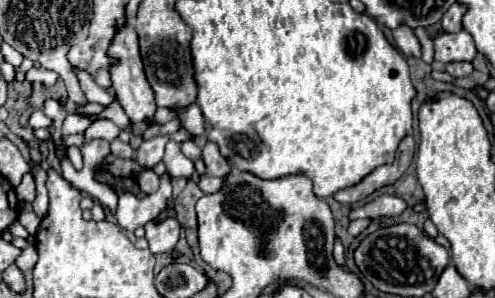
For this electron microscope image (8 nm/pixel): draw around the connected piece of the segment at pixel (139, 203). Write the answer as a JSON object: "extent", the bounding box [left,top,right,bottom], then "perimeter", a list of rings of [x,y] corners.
{"extent":[117,175,171,231],"perimeter":[[[161,175],[159,191],[144,197],[137,197],[126,192],[119,197],[117,205],[117,221],[123,229],[135,231],[137,227],[145,225],[167,209],[167,201],[171,199],[171,179],[169,175]]]}

